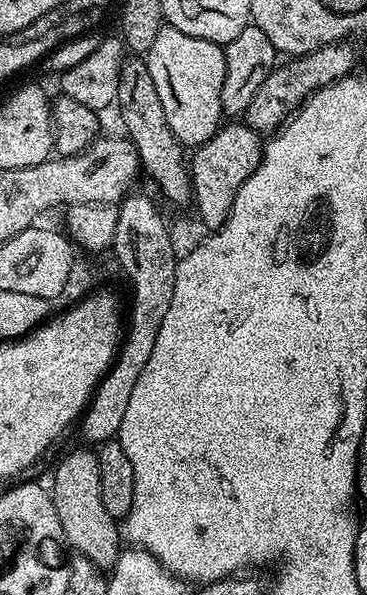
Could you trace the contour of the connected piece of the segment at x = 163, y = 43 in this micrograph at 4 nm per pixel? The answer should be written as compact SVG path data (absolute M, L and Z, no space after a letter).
M169 24L160 28L156 40L152 40L152 48L144 55L164 107L164 117L168 119L168 128L172 128L183 147L204 145L223 121L220 88L224 88L225 55L219 43L188 36L188 32L180 32L180 28Z

